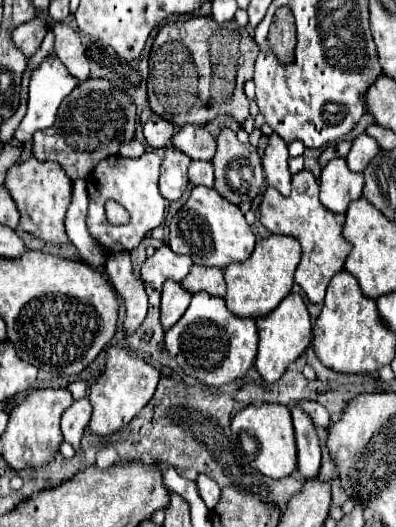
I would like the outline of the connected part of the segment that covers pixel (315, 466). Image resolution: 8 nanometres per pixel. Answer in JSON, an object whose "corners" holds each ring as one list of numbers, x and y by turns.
{"corners":[[297,406,291,410,293,430,295,430,295,448,297,448,297,472,303,480,317,478,321,468,321,442,317,438,315,426,309,416]]}

